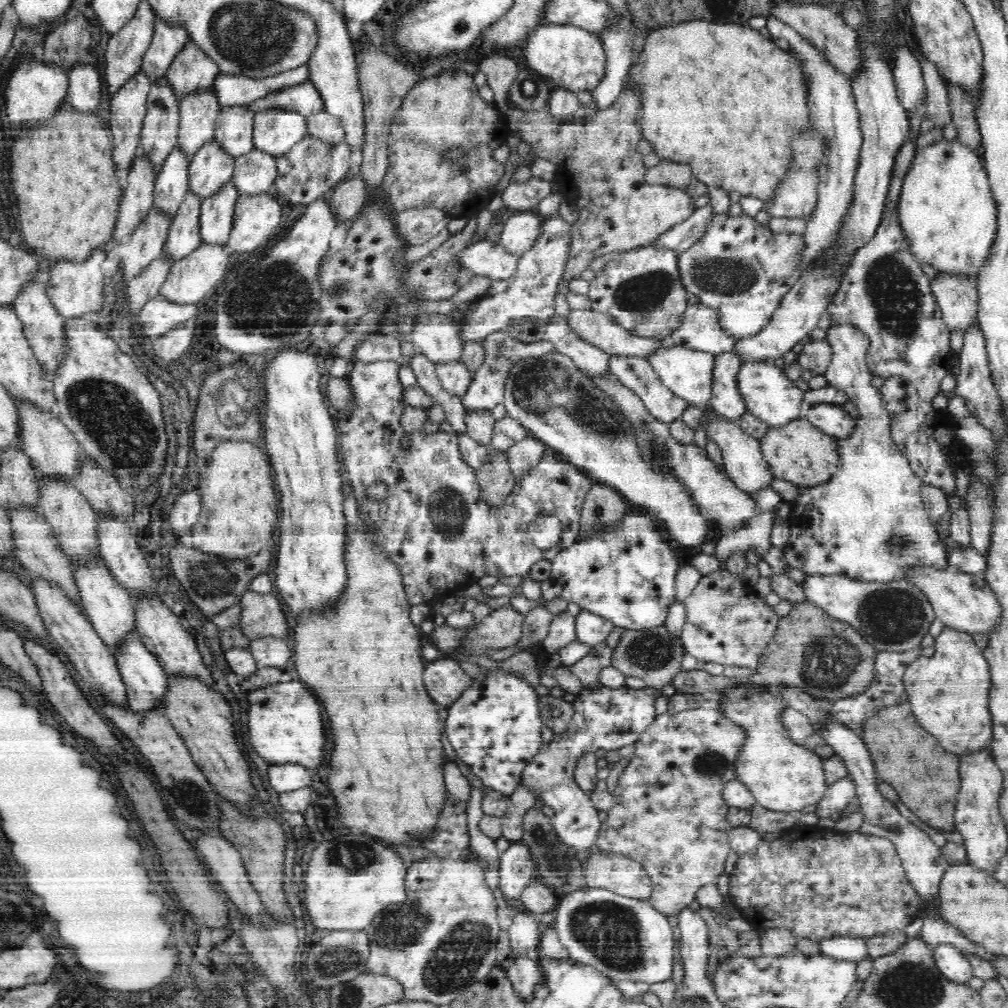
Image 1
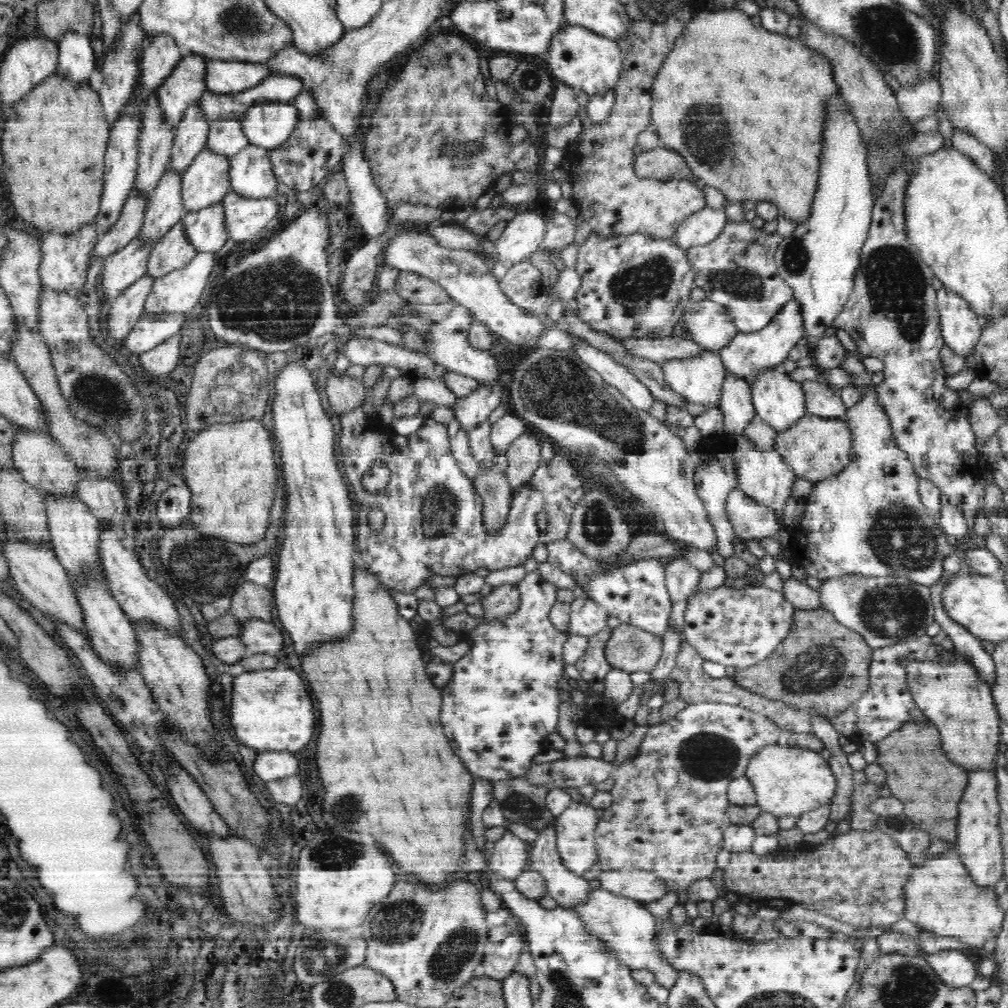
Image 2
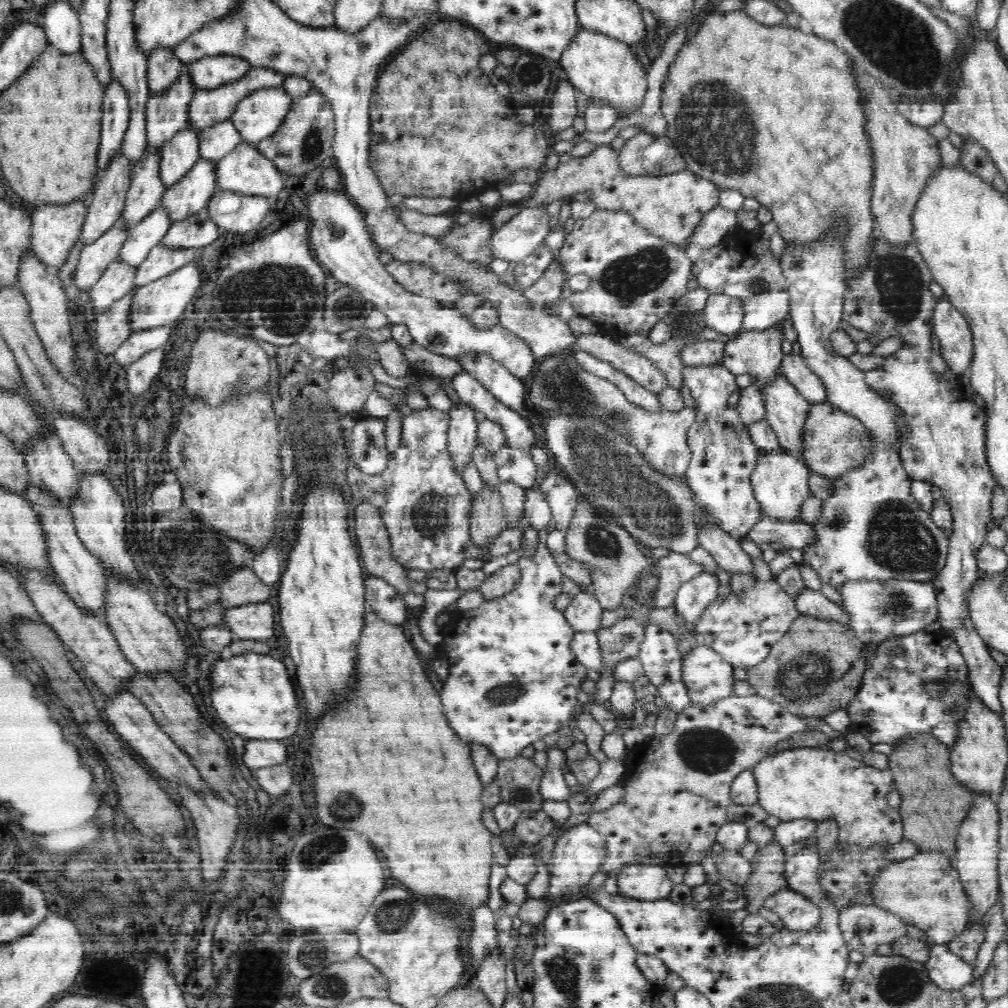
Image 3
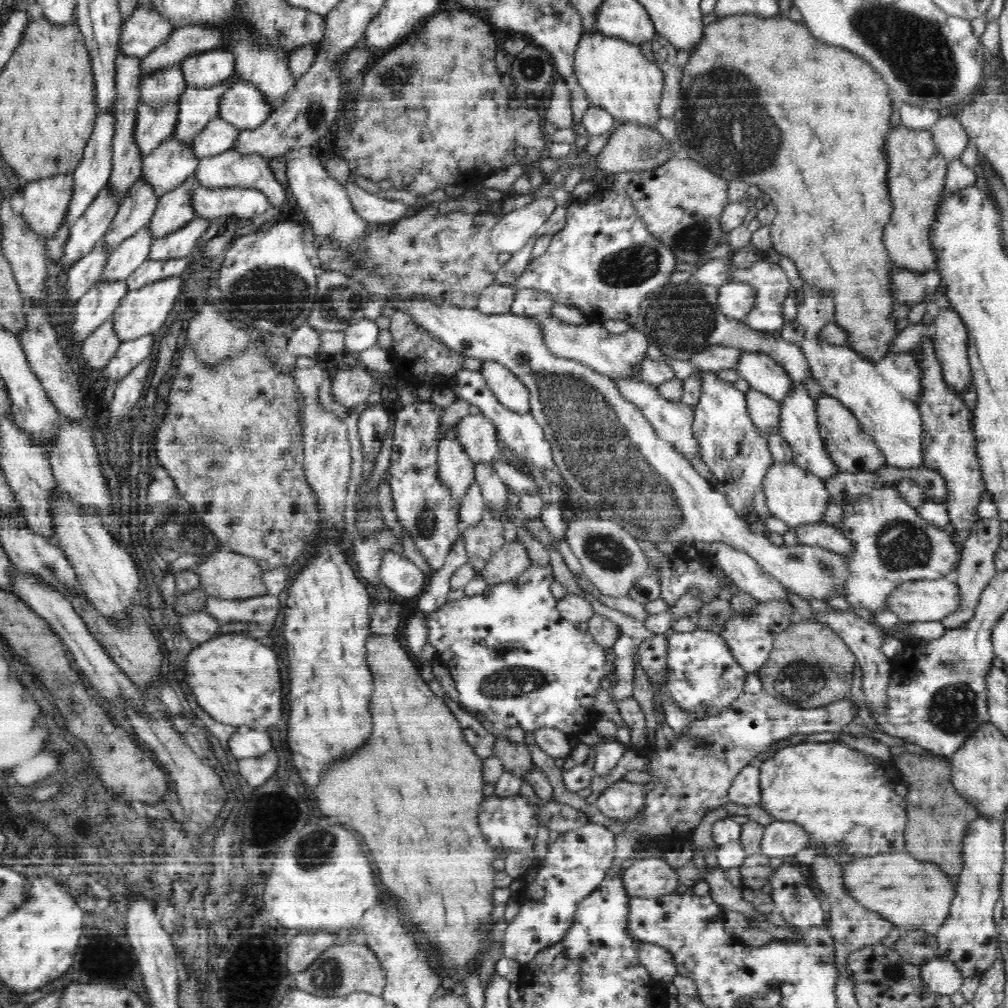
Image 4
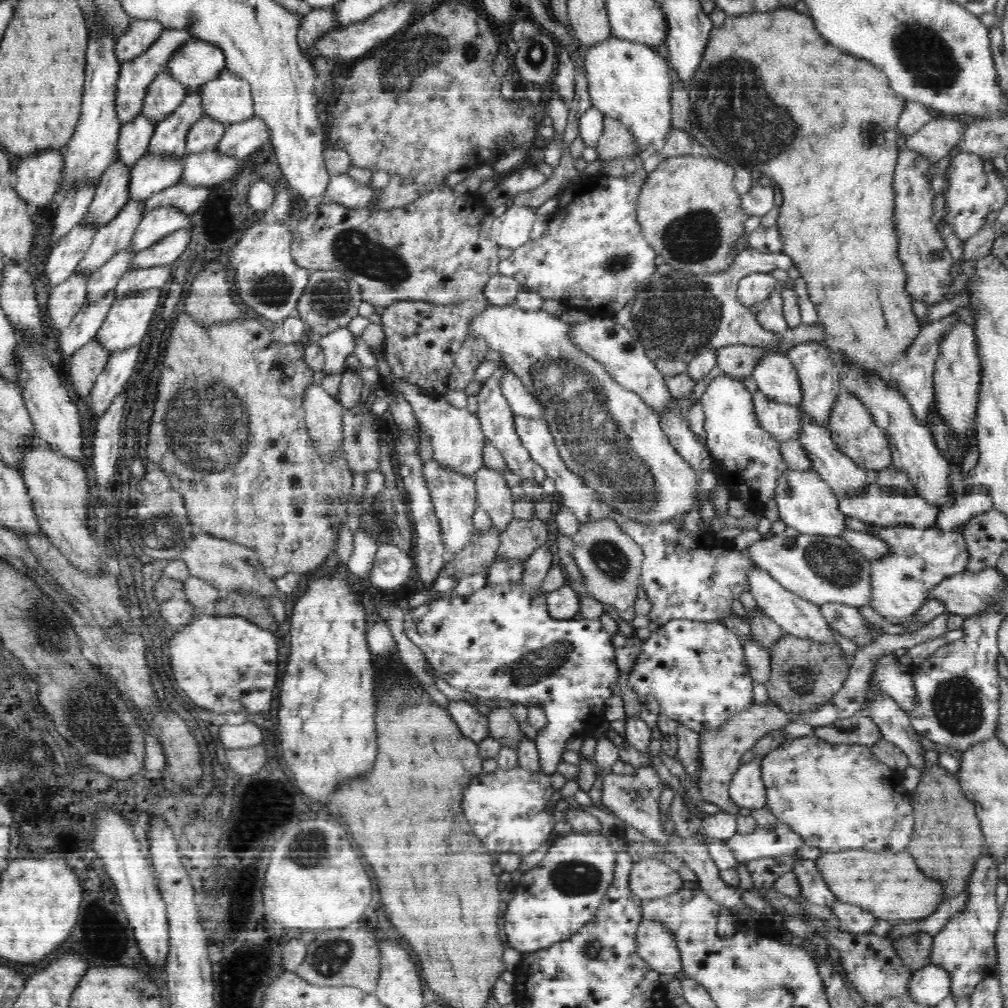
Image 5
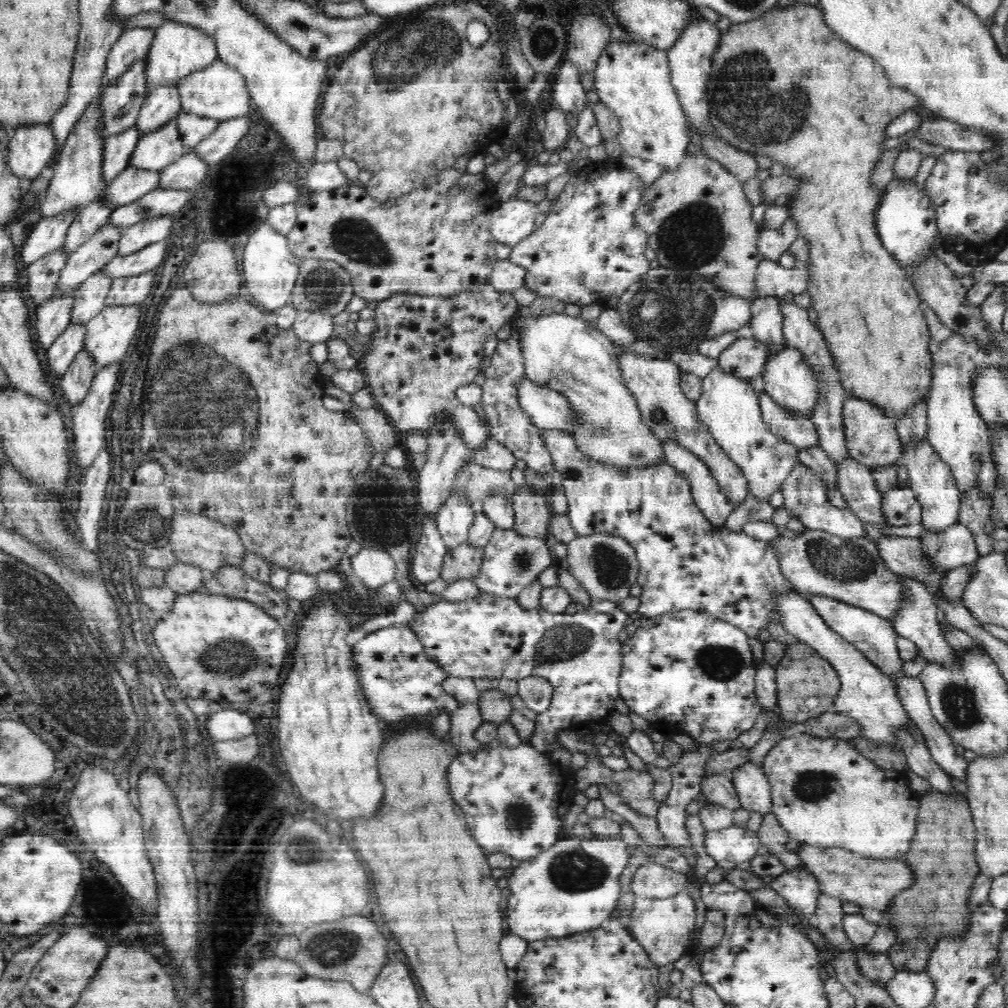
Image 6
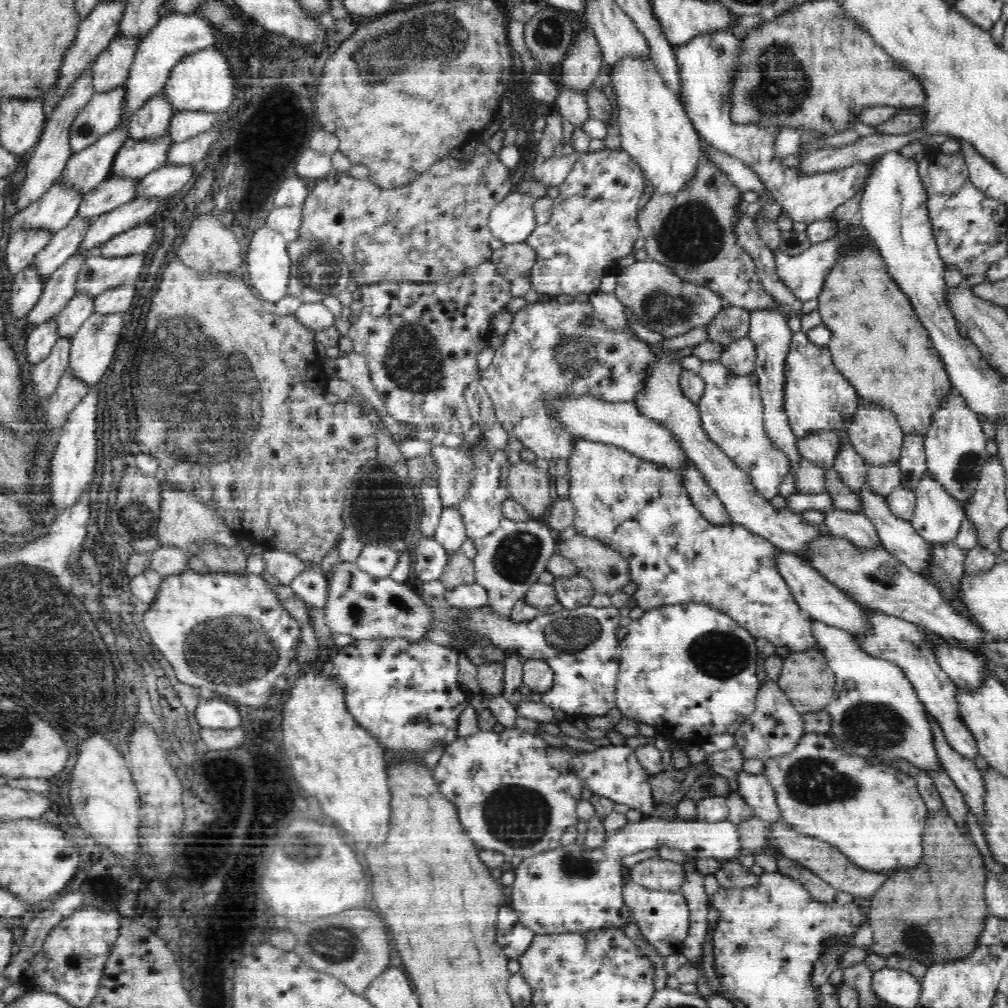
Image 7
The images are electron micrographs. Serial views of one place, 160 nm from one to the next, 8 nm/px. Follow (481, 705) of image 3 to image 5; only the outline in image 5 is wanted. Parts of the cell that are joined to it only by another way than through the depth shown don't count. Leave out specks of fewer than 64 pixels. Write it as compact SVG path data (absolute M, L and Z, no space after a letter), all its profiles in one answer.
M522 580L505 581L504 584L500 585L486 585L484 588L470 594L470 596L456 596L453 594L450 598L441 597L430 601L428 604L407 610L403 620L403 627L406 636L420 648L420 651L424 654L425 659L434 670L434 673L451 686L459 690L464 690L469 694L474 694L480 699L492 698L508 700L511 706L515 706L515 704L518 703L524 705L526 708L540 706L540 710L542 710L547 717L548 724L544 726L542 732L538 732L538 736L535 737L535 743L539 752L541 772L552 775L556 773L557 766L560 764L560 761L562 761L562 752L565 750L568 738L570 738L572 734L580 732L580 730L588 730L592 733L598 729L600 724L606 721L606 700L613 696L610 686L615 682L619 682L621 671L616 663L616 648L611 641L612 633L602 626L601 619L576 620L574 617L569 619L556 619L548 610L547 597L545 594L546 591L535 594L531 592L531 589L523 588Z

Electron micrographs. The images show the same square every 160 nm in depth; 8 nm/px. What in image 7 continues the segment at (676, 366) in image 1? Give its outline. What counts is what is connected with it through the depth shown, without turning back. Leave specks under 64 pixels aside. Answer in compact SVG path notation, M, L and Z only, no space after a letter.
M684 355L682 367L699 374L706 388L697 403L702 427L712 442L734 461L736 466L748 473L756 492L770 501L779 494L778 486L791 470L791 461L784 450L775 447L764 426L763 402L759 384L752 382L749 375L735 375L718 360L700 361L696 355Z

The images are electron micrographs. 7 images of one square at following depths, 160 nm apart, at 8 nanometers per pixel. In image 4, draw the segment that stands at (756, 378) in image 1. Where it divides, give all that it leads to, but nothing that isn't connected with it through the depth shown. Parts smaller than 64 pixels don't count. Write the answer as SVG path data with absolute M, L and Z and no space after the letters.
M795 386L788 390L788 396L784 396L784 400L780 402L780 424L778 433L789 444L792 450L794 462L821 479L832 478L836 474L840 474L840 469L836 467L836 463L832 463L829 459L828 452L825 451L824 439L821 438L817 416L816 416L816 400L814 400L806 390Z

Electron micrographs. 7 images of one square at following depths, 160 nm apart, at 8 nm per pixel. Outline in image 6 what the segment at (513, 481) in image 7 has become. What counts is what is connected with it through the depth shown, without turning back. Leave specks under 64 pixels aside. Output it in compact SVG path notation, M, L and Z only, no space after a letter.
M526 483L518 486L511 503L514 509L512 530L520 535L536 538L549 538L549 524L552 512L544 493L534 491Z

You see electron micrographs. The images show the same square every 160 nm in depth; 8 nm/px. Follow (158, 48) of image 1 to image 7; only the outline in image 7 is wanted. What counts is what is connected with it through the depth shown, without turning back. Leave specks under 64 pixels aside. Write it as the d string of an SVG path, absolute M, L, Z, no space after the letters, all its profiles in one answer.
M163 93L156 94L130 116L128 134L136 140L164 136L168 132L174 113L167 97L163 96Z

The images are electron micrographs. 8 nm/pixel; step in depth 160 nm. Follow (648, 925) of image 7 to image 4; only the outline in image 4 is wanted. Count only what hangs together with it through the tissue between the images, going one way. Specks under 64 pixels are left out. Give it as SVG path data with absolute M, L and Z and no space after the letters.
M639 942L638 956L640 964L650 973L657 982L669 983L677 975L674 957L668 950L654 943Z

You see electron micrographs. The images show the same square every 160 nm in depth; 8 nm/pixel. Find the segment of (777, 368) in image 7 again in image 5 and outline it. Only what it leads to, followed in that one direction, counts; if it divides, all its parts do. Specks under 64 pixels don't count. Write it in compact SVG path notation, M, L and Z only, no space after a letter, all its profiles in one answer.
M777 288L766 300L754 304L751 307L751 312L756 316L757 322L766 330L781 334L788 328L788 323L783 314L783 304L782 293Z

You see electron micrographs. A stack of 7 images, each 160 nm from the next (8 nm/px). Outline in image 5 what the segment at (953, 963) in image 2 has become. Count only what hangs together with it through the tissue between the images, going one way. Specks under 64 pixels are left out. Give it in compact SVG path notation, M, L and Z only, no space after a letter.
M927 964L913 971L910 980L910 995L922 1004L937 1005L951 994L951 975L946 968Z

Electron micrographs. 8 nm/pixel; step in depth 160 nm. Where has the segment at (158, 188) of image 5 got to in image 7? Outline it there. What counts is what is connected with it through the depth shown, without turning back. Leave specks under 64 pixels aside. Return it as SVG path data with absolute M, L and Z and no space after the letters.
M112 177L104 180L82 198L76 217L93 219L132 202L138 194L139 184L140 180L126 177Z

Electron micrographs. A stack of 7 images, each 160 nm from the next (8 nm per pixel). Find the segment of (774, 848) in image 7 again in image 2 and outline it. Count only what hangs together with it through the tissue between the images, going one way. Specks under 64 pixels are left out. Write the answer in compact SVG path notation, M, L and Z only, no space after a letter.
M955 850L940 853L920 865L913 866L903 892L906 893L904 918L918 924L923 931L956 938L966 946L982 947L987 940L998 938L1003 930L1005 910L998 906L995 890L993 887L984 888L983 885L976 884Z

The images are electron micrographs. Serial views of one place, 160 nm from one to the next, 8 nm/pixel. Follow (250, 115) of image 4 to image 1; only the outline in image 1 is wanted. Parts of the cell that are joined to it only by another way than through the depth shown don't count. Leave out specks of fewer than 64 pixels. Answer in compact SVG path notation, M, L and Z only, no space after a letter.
M272 109L255 113L253 143L269 155L286 155L307 135L307 116L288 109Z

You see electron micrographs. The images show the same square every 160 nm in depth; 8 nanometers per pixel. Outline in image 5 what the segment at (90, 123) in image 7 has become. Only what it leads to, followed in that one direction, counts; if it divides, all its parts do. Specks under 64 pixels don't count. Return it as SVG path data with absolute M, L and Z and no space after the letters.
M167 28L163 34L159 36L154 44L137 56L134 60L122 64L120 67L119 77L116 87L116 114L119 118L120 124L134 120L136 116L141 114L143 107L143 100L146 96L149 84L158 76L158 74L167 70L167 64L170 62L172 56L178 52L184 43L190 43L196 39L192 36L192 32L187 30Z

